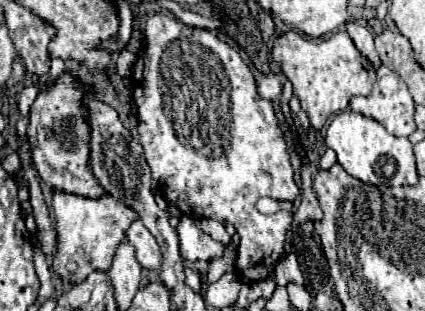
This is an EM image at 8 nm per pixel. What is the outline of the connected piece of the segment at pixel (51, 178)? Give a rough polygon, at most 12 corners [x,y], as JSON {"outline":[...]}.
{"outline":[[69,71],[33,101],[27,137],[51,189],[99,199],[87,93]]}

